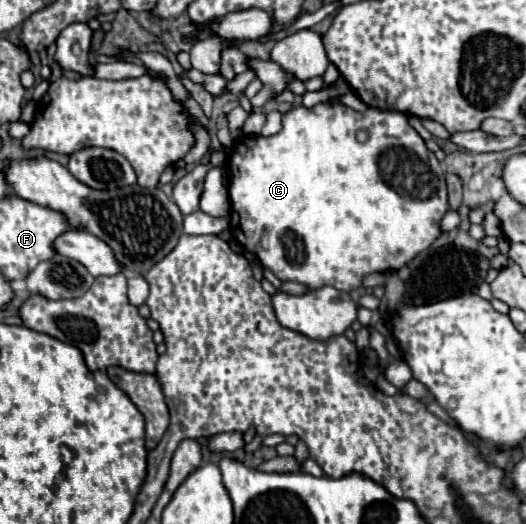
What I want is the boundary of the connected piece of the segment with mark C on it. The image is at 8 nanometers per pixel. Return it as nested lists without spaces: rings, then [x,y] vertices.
[[[317,104],[313,108],[291,108],[283,114],[283,130],[275,136],[243,136],[235,142],[231,150],[231,160],[227,166],[229,174],[229,200],[231,200],[231,234],[245,246],[251,254],[259,258],[259,262],[269,268],[279,280],[293,280],[309,290],[317,290],[321,286],[333,286],[341,292],[351,292],[361,286],[367,274],[379,272],[385,274],[389,270],[401,270],[407,262],[411,262],[417,254],[427,250],[439,236],[441,236],[441,218],[449,210],[447,202],[447,186],[445,186],[445,172],[439,168],[435,154],[431,152],[431,168],[429,168],[429,150],[423,138],[407,124],[407,116],[403,112],[389,112],[367,108],[365,112],[355,112],[343,104]]]

